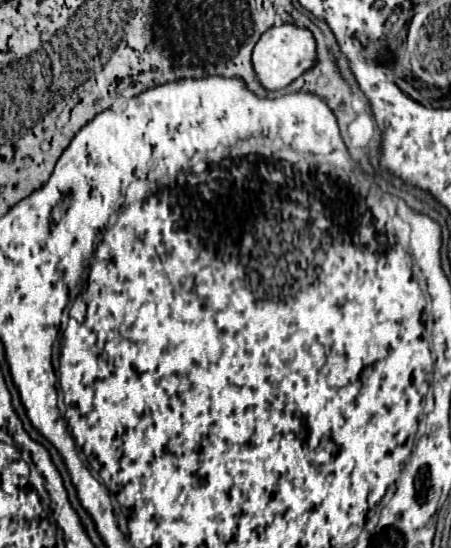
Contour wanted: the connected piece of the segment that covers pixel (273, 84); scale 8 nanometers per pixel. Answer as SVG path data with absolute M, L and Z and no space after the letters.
M280 24L272 26L262 34L262 38L256 42L252 50L252 66L256 80L266 90L280 90L294 82L300 74L304 74L308 68L316 64L316 44L310 34L310 30L294 26L294 24Z

